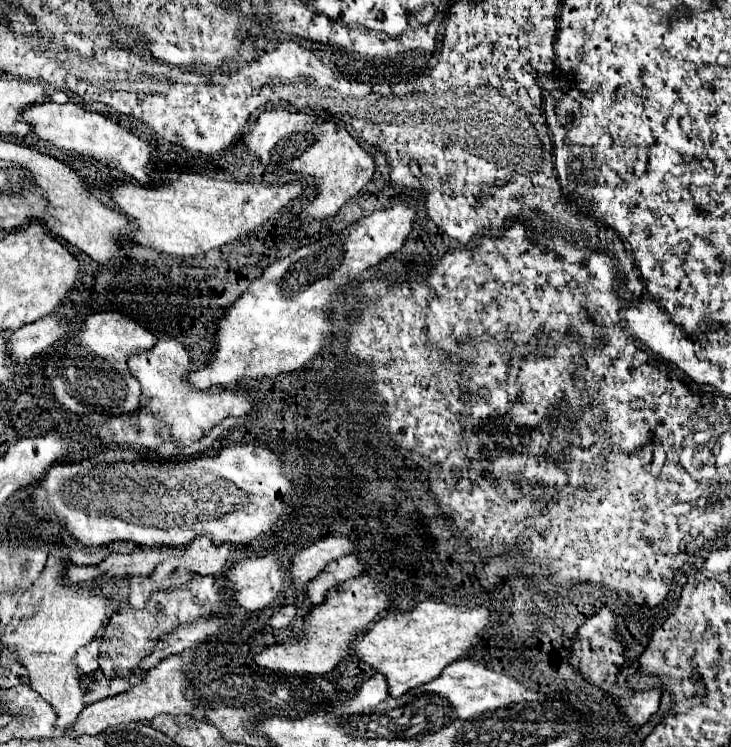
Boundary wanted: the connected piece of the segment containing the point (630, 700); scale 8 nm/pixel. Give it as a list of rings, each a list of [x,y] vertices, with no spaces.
[[[648,688],[648,690],[626,690],[626,696],[618,696],[618,702],[622,706],[622,712],[630,718],[632,726],[642,726],[660,706],[662,690],[660,688]]]

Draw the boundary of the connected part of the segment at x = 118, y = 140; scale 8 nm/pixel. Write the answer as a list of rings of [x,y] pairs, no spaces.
[[[46,100],[42,104],[26,108],[22,112],[22,118],[34,126],[36,136],[52,142],[58,148],[74,150],[82,156],[94,158],[94,160],[108,164],[108,166],[114,166],[114,168],[130,174],[132,178],[136,178],[142,184],[152,184],[152,180],[154,180],[152,170],[148,168],[148,164],[152,160],[150,144],[146,140],[142,140],[140,136],[124,130],[120,124],[104,118],[98,112],[88,112],[80,106],[56,104],[52,100]]]

